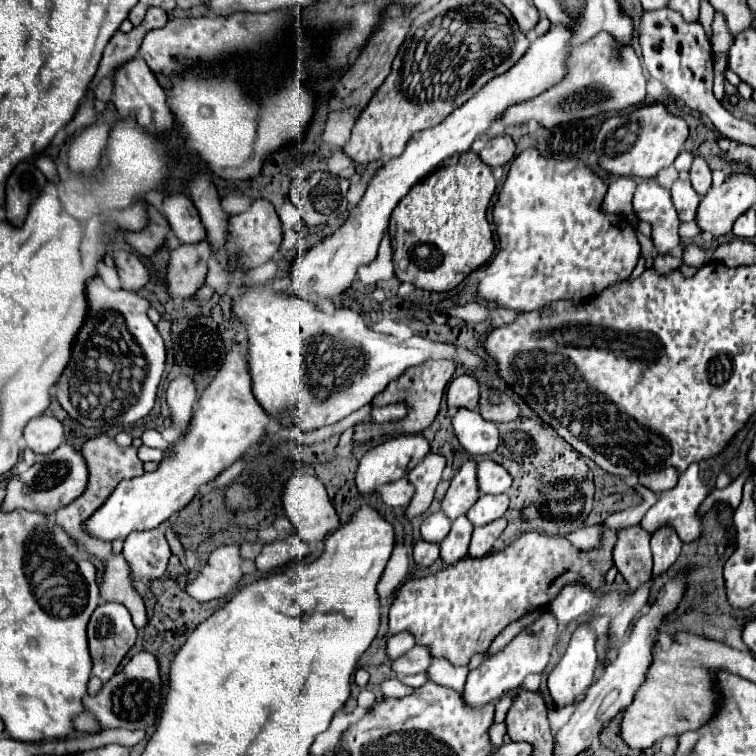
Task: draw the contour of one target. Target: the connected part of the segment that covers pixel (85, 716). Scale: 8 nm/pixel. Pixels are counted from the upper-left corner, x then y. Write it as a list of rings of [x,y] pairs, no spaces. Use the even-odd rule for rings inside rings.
[[[87,711],[75,715],[71,721],[73,721],[73,729],[79,731],[79,733],[97,733],[97,731],[101,731],[101,729],[95,729],[97,723],[95,723],[95,719]]]

